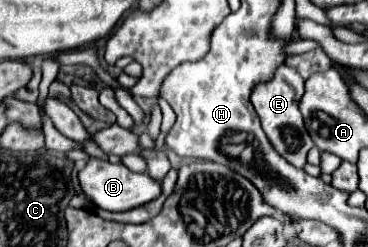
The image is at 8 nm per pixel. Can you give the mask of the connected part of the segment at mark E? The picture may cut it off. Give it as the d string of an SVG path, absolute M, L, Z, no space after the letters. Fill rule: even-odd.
M281 65L281 69L277 69L277 73L271 81L257 85L253 89L255 93L251 93L251 103L261 119L261 127L265 131L267 139L271 141L275 151L283 159L287 159L291 165L295 165L297 169L305 167L307 153L313 147L313 141L307 135L305 125L303 125L303 117L299 113L299 101L303 97L303 89L305 89L305 85L303 85L301 75L295 69L291 69L289 65Z

